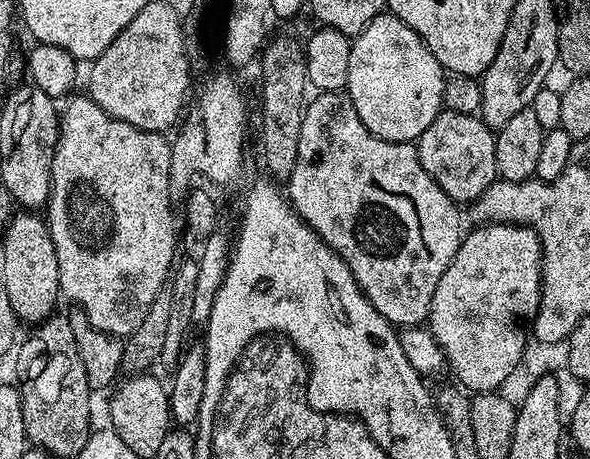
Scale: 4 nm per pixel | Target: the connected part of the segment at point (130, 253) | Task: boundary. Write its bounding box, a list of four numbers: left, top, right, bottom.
[46,94,178,338]

